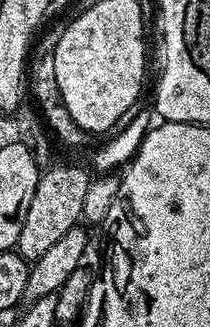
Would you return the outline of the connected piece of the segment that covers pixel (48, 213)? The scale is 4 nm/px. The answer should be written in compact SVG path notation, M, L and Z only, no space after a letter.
M54 166L51 170L43 169L38 176L28 216L24 216L24 228L20 228L17 253L27 260L44 256L44 252L48 252L48 248L52 248L52 244L56 244L56 240L64 236L64 232L79 225L83 217L85 193L88 192L91 179L91 175L86 175L82 166Z

